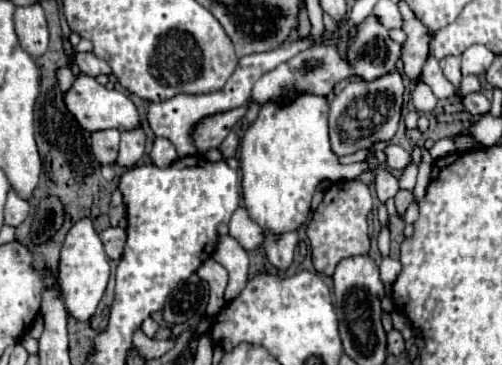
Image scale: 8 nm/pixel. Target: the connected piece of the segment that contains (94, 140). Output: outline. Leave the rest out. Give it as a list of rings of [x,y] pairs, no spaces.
[[[101,130],[91,136],[91,150],[97,162],[101,164],[113,164],[117,158],[117,146],[119,146],[119,132],[117,130]]]

